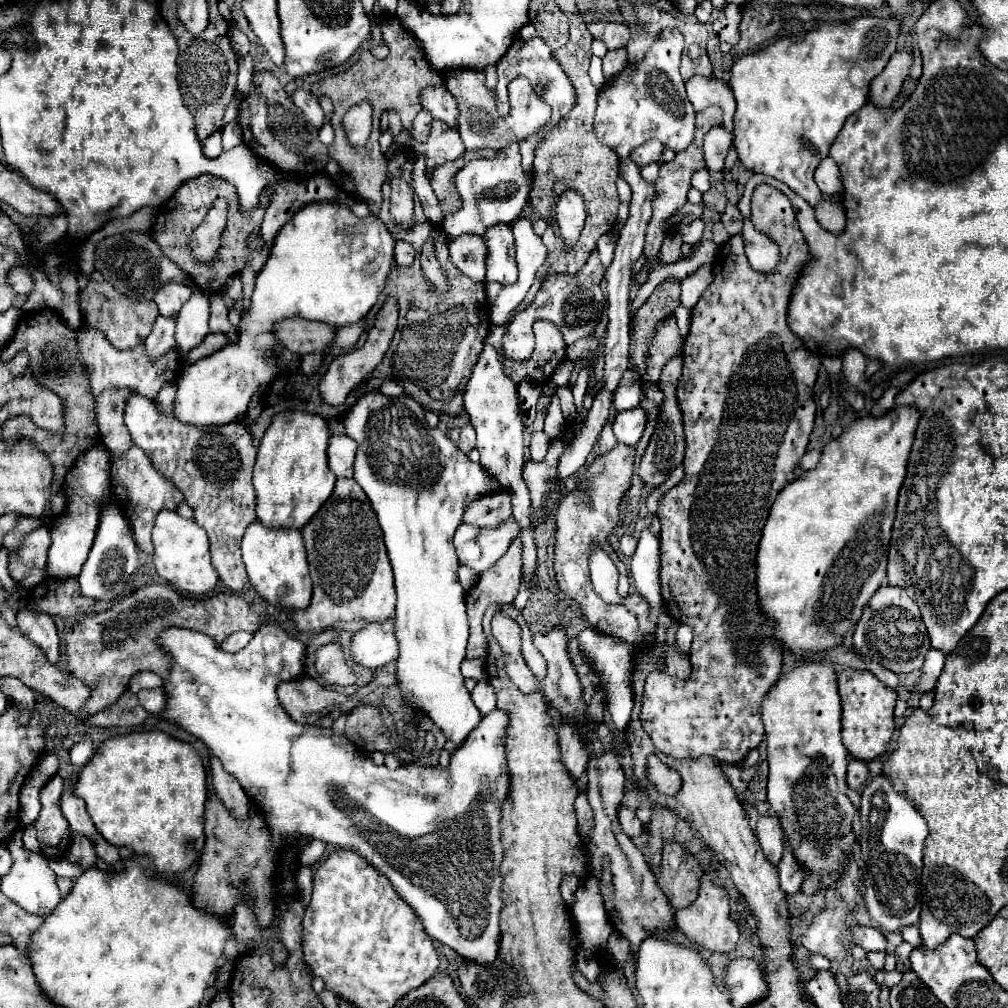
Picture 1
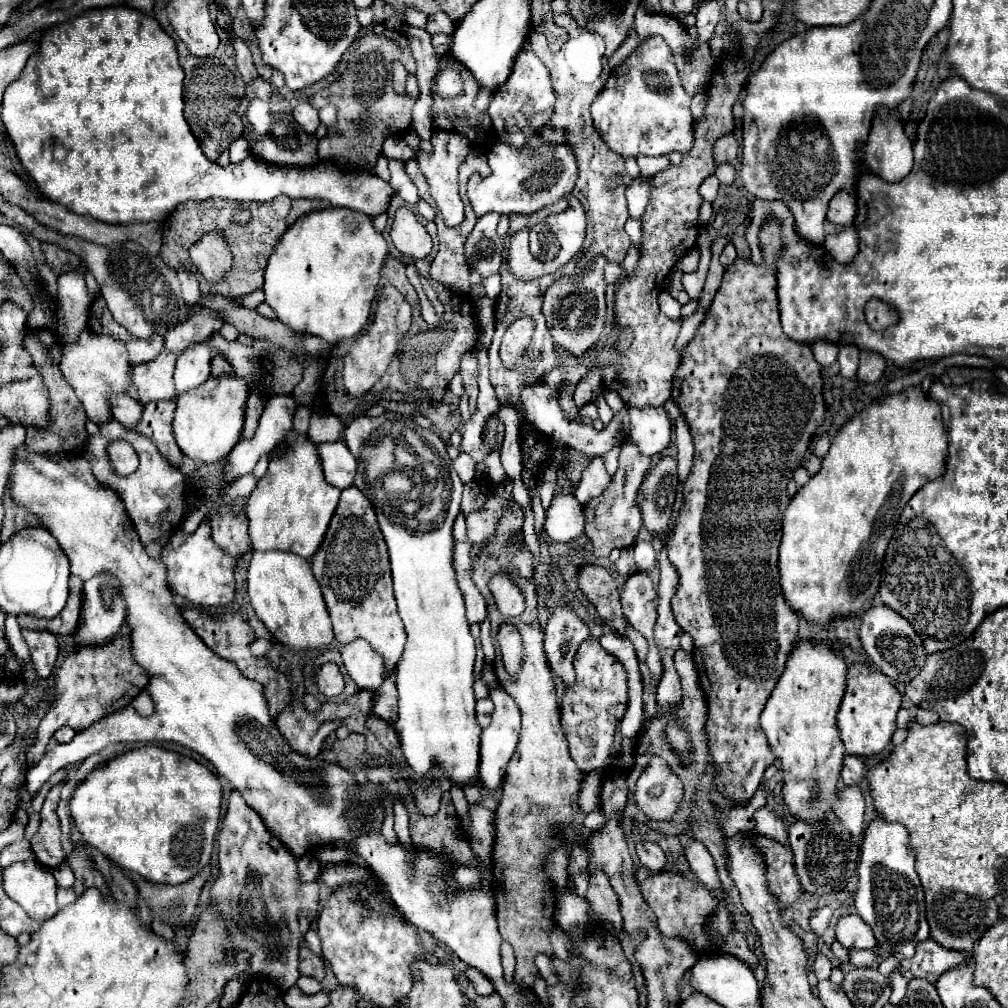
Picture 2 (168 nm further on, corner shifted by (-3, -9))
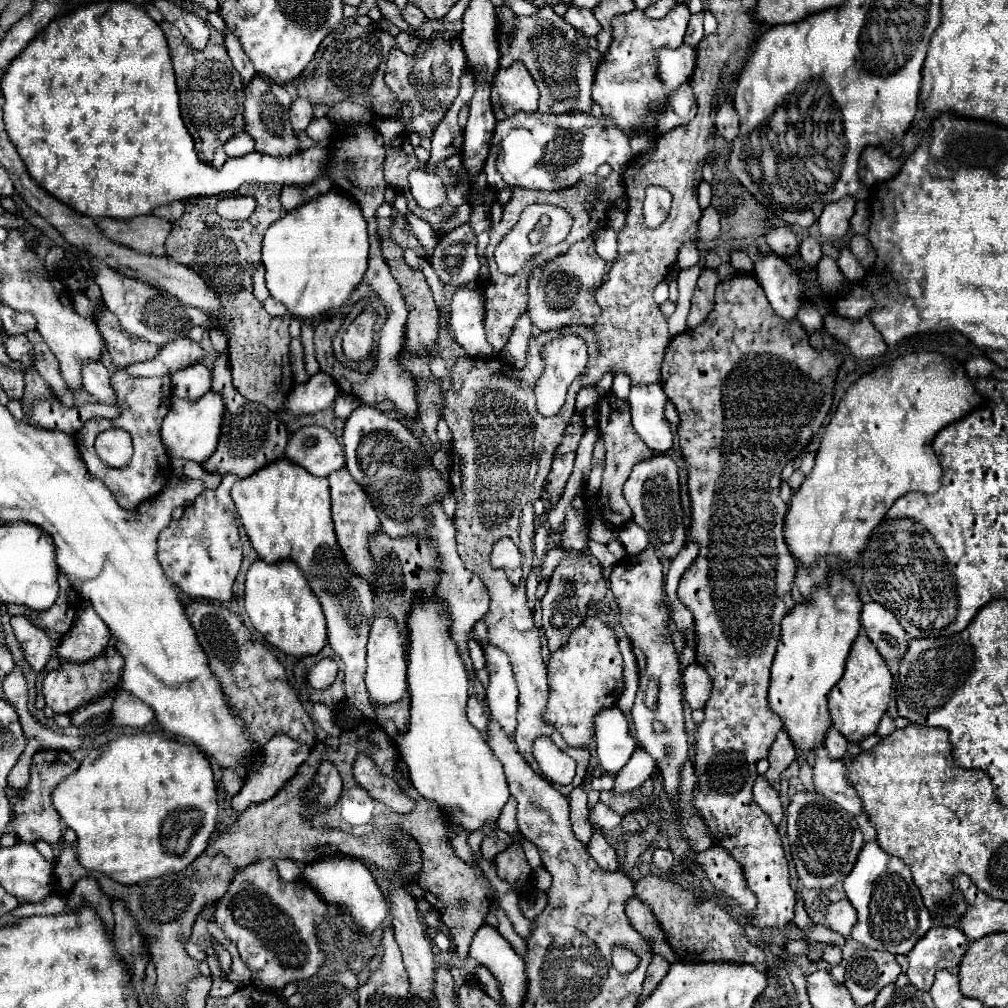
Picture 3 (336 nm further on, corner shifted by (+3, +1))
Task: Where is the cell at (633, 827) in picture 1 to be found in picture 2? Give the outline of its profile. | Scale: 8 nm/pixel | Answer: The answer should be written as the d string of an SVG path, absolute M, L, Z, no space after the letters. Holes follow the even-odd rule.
M638 842L636 844L636 854L642 866L650 868L652 872L662 872L666 866L666 856L658 844L648 844L648 842Z

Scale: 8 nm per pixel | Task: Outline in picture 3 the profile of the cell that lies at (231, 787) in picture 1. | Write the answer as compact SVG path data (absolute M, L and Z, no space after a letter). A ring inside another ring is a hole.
M256 860L238 870L228 886L228 892L216 902L214 910L214 922L236 944L242 960L252 970L252 982L262 990L272 990L278 994L288 982L306 980L318 972L318 966L324 962L324 954L318 946L316 926L324 920L326 920L326 904L310 888L310 884L282 882L276 864L272 860Z

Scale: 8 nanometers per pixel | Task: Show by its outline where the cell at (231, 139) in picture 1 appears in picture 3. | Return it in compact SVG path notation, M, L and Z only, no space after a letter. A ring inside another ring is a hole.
M240 132L240 134L232 136L232 138L224 144L224 150L226 150L228 156L242 156L242 154L254 152L254 140L250 138L250 134Z

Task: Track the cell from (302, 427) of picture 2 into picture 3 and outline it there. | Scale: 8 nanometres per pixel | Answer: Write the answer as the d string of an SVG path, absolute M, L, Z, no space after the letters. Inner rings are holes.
M226 474L216 490L204 490L194 504L184 508L180 520L172 520L158 538L158 560L174 586L194 598L210 598L228 602L232 598L232 584L242 564L242 544L238 536L238 524L234 512L226 506L234 506L230 490L240 480L236 474Z

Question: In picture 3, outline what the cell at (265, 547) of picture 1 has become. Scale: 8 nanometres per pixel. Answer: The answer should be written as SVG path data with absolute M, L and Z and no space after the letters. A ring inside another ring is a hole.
M260 558L252 562L244 582L244 606L252 626L284 654L310 656L318 654L326 646L328 630L320 600L294 562L280 560L276 564L268 564Z

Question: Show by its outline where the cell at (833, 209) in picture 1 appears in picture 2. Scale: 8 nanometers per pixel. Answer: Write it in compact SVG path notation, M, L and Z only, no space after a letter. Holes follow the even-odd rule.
M854 226L844 228L838 234L832 234L826 238L824 248L830 252L830 256L840 264L850 264L854 256L858 254L858 232Z

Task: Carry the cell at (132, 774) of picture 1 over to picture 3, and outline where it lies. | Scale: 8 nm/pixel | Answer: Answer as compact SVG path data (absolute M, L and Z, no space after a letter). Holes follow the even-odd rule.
M134 734L134 736L122 736L110 744L106 744L102 748L102 752L94 754L94 758L84 758L80 762L80 768L66 778L52 796L52 804L58 810L62 822L72 828L76 832L78 838L78 858L80 862L90 868L90 870L100 870L106 872L108 876L112 876L114 880L122 882L122 884L134 884L146 878L156 878L156 876L166 876L166 874L174 874L178 870L184 870L188 864L192 864L208 846L210 834L216 826L216 814L218 814L218 794L216 794L216 780L214 780L214 772L210 768L208 758L194 746L194 744L182 744L176 740L170 740L166 736L160 734Z

